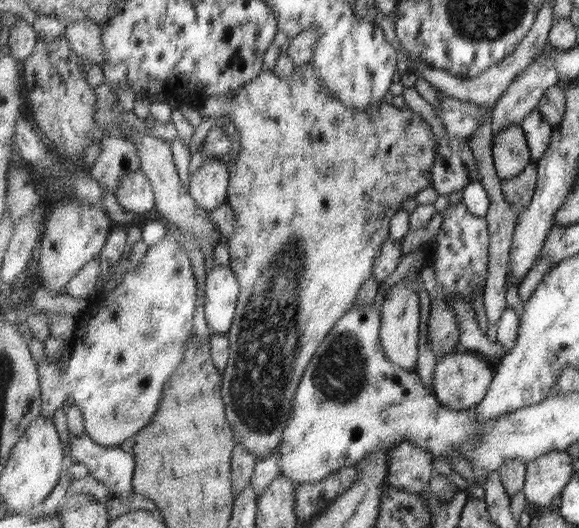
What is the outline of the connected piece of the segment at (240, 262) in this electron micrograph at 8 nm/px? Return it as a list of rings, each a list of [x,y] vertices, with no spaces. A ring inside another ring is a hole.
[[[310,62],[295,68],[289,79],[278,78],[272,71],[264,71],[238,94],[232,97],[212,96],[198,109],[200,115],[208,117],[230,116],[241,136],[240,145],[234,151],[236,159],[233,163],[227,157],[223,158],[224,164],[231,172],[228,203],[236,216],[236,230],[230,238],[224,240],[229,244],[229,265],[236,272],[241,287],[233,327],[227,333],[231,346],[228,367],[222,371],[223,398],[227,407],[227,418],[235,430],[236,443],[244,444],[258,459],[272,454],[282,443],[284,429],[294,409],[294,395],[300,387],[300,381],[307,367],[336,323],[339,323],[339,320],[354,307],[364,283],[374,275],[376,255],[382,249],[382,245],[390,239],[392,217],[404,209],[406,199],[415,198],[420,192],[432,186],[432,166],[438,153],[439,140],[430,131],[430,126],[422,121],[420,113],[412,111],[407,106],[398,109],[384,101],[380,101],[375,107],[355,109],[339,101],[323,83],[323,80],[317,77],[315,65]]]

